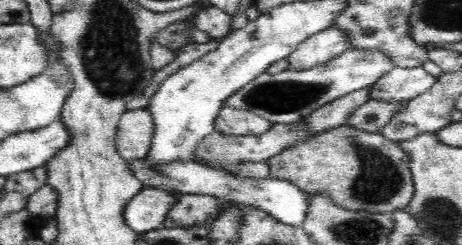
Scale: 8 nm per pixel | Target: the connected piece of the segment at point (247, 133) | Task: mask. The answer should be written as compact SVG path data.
M224 105L215 120L215 131L234 137L258 137L268 133L273 124L265 117L246 109Z

